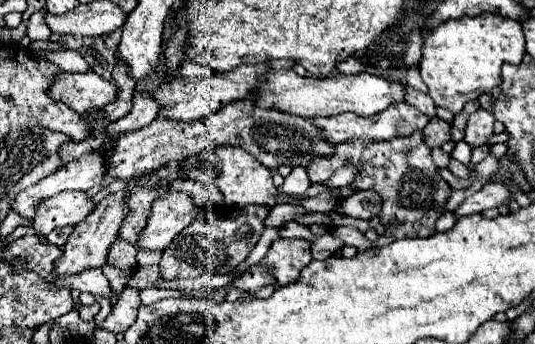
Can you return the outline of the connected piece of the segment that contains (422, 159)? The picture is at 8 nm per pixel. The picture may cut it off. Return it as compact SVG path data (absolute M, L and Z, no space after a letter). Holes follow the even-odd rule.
M413 132L409 136L393 138L389 142L369 142L361 138L351 138L335 146L333 156L315 156L313 162L305 166L307 176L313 184L327 182L331 174L343 166L343 164L355 164L361 168L359 178L355 178L355 186L359 190L373 188L381 200L381 224L385 226L385 232L381 238L377 238L377 244L383 246L393 240L401 238L415 238L415 236L431 236L435 232L435 220L443 214L443 202L433 202L435 190L445 190L447 186L443 182L437 182L435 186L429 184L431 178L437 176L437 166L431 160L429 148L423 142L421 132ZM395 222L401 222L393 226Z

